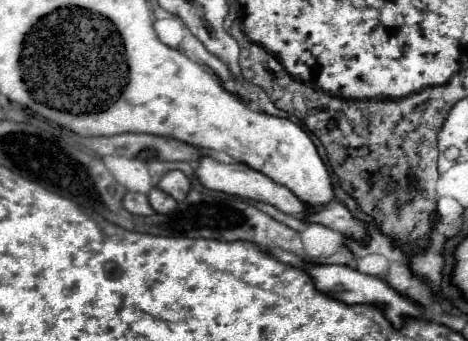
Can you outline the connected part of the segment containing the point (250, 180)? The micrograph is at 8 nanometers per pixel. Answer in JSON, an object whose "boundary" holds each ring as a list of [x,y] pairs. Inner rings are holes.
{"boundary":[[[202,157],[198,163],[196,163],[196,175],[200,179],[200,183],[206,187],[206,189],[212,189],[212,191],[222,191],[222,193],[228,193],[228,195],[238,195],[238,197],[244,197],[244,199],[254,199],[254,201],[262,201],[262,203],[270,203],[274,205],[276,209],[280,209],[282,213],[286,215],[292,215],[300,221],[306,221],[308,213],[310,213],[310,207],[300,201],[290,189],[286,189],[284,185],[278,185],[274,183],[270,177],[266,177],[264,173],[248,167],[248,165],[224,165],[224,163],[218,163],[214,161],[212,157]]]}

